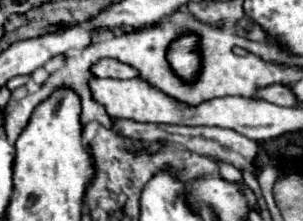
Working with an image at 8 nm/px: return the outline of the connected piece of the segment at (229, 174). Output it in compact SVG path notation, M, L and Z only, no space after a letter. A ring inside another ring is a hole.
M220 163L220 171L222 171L222 177L230 183L236 183L236 185L244 185L244 177L238 169L234 169L232 165L226 165L226 163Z

